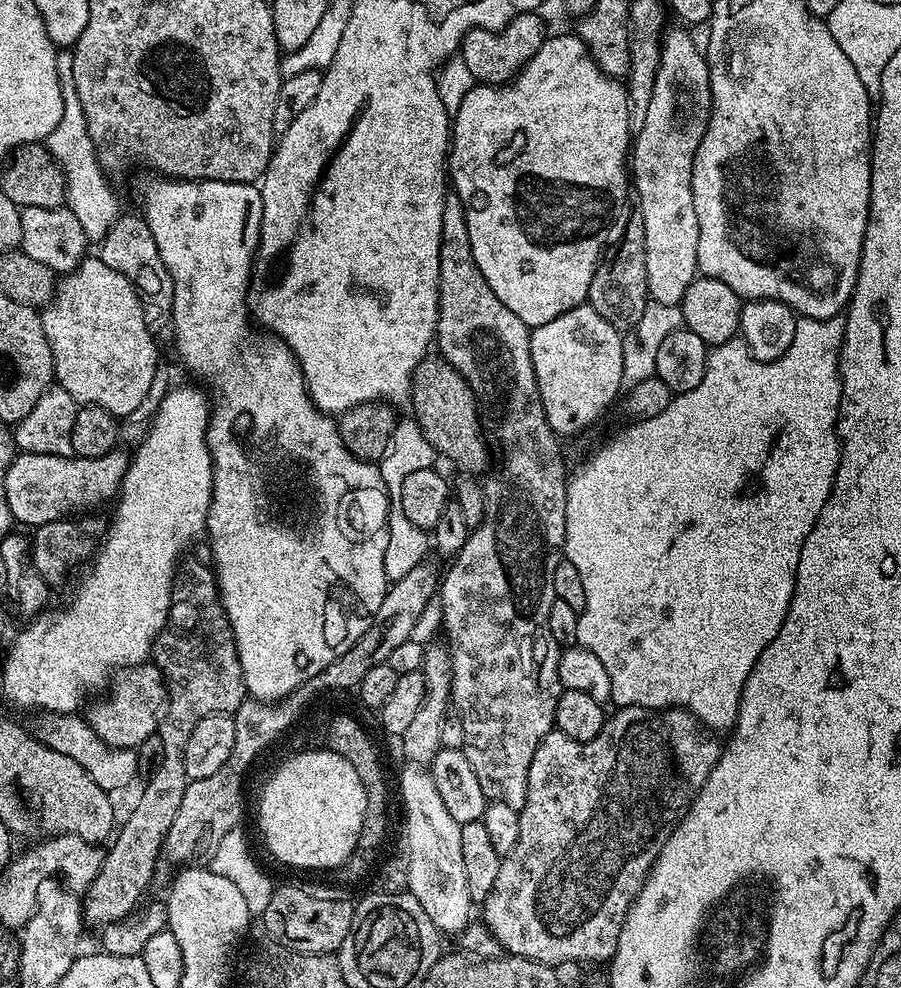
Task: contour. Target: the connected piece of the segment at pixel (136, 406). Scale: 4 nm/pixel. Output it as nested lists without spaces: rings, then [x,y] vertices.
[[[85,255],[76,269],[59,277],[54,299],[40,312],[40,321],[52,351],[55,383],[65,388],[77,405],[102,406],[117,418],[143,409],[143,400],[160,364],[160,356],[156,353],[157,337],[144,320],[144,307],[140,305],[136,287],[118,274],[118,270],[110,270],[99,255]]]

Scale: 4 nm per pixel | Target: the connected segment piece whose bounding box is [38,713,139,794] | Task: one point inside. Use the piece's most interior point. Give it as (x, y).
(112, 768)

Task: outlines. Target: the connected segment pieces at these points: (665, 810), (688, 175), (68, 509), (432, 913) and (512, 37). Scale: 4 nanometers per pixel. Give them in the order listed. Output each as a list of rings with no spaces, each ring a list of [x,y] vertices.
[[[621,708],[613,713],[613,716],[611,713],[605,719],[602,730],[590,742],[578,742],[553,730],[546,734],[546,738],[542,738],[538,750],[534,750],[534,758],[530,762],[526,802],[523,808],[519,809],[518,846],[514,846],[509,856],[501,859],[494,890],[490,890],[490,894],[482,902],[482,923],[491,930],[497,945],[507,955],[521,956],[527,960],[536,960],[539,964],[553,966],[568,964],[571,960],[611,961],[618,946],[618,934],[622,934],[622,922],[634,898],[642,890],[654,862],[660,856],[660,848],[666,846],[670,834],[687,812],[688,805],[697,792],[702,790],[706,778],[710,778],[710,770],[718,762],[722,751],[721,741],[719,744],[718,741],[711,740],[716,738],[705,734],[696,717],[691,716],[685,708]]]
[[[669,27],[662,36],[660,65],[656,67],[654,94],[650,94],[650,106],[646,109],[646,122],[635,133],[630,144],[630,180],[634,185],[634,200],[640,203],[638,215],[646,230],[646,282],[653,305],[679,305],[690,282],[696,279],[698,269],[698,214],[694,214],[692,193],[692,167],[694,154],[706,134],[706,126],[712,113],[712,91],[707,55],[692,41],[683,27]]]
[[[113,450],[98,458],[86,458],[75,454],[51,456],[33,452],[13,455],[4,482],[6,502],[13,521],[17,525],[39,526],[80,514],[76,512],[82,511],[83,508],[92,508],[103,500],[111,501],[119,491],[130,459],[127,451],[120,451]]]
[[[405,763],[403,767],[398,782],[400,798],[406,808],[407,891],[418,900],[436,929],[456,936],[471,923],[470,914],[474,908],[462,859],[460,824],[447,813],[431,771],[421,764]]]
[[[539,11],[518,14],[504,28],[471,28],[460,44],[459,55],[470,69],[473,81],[482,84],[506,84],[544,45],[546,31]]]

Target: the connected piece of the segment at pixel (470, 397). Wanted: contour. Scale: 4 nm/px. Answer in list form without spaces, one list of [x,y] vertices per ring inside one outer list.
[[[426,358],[412,373],[410,408],[431,446],[441,457],[449,456],[468,474],[477,474],[488,464],[488,452],[484,449],[484,436],[480,433],[478,397],[469,388],[463,376],[449,366],[443,358]]]

